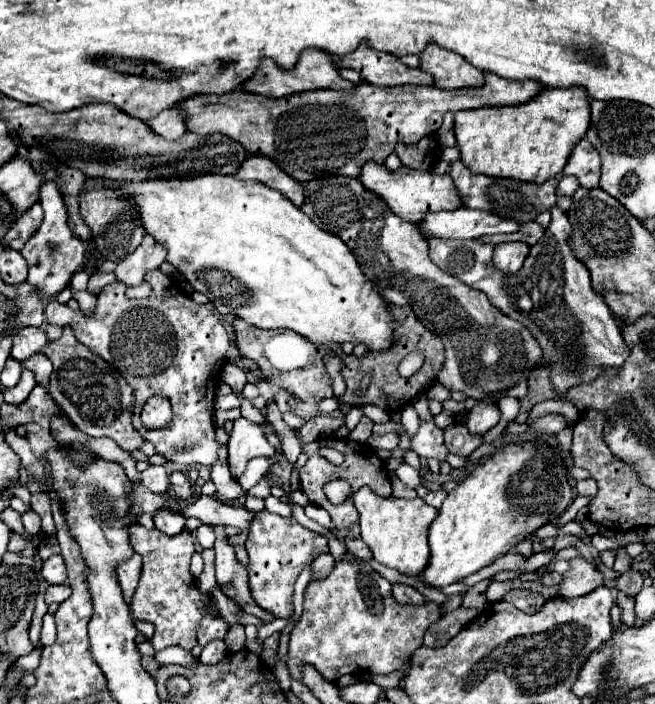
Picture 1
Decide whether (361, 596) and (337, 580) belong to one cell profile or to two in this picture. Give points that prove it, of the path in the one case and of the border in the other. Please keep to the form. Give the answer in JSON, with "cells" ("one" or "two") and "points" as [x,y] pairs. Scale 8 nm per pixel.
{"cells":"one","points":[[349,591]]}

